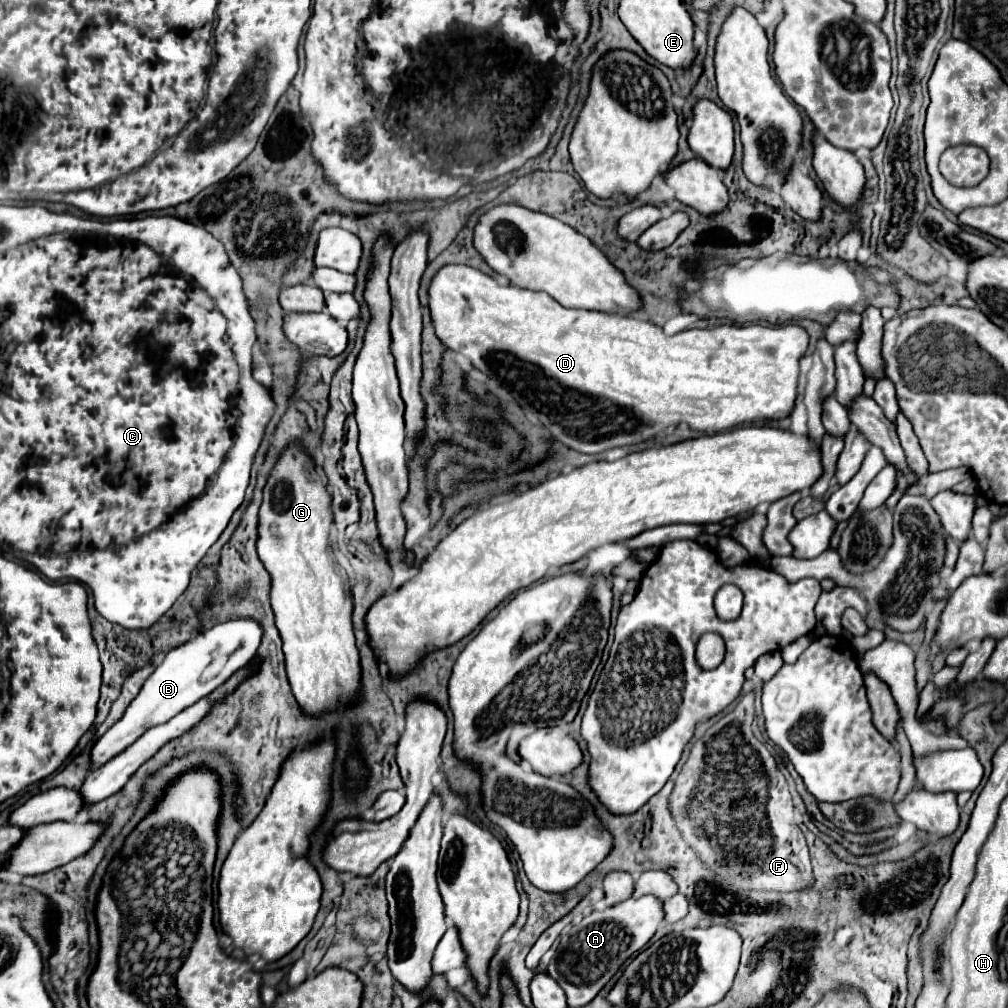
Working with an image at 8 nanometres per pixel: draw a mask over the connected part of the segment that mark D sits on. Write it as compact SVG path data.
M466 265L442 267L432 279L428 295L440 341L448 349L466 355L490 379L498 379L556 441L588 455L648 441L658 431L680 423L688 423L694 431L718 433L742 423L772 421L780 413L792 413L798 395L800 359L810 345L810 335L800 325L720 325L666 335L662 327L636 317L566 309L546 293L512 285L500 287L492 277Z

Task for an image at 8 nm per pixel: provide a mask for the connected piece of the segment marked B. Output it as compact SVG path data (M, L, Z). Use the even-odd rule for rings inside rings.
M228 619L196 633L186 643L168 651L162 663L154 669L154 673L144 681L140 693L130 703L124 717L96 741L96 745L92 747L92 765L98 767L110 761L130 743L134 743L136 737L140 737L146 729L166 723L182 709L194 705L198 697L212 693L218 685L222 685L222 681L226 681L234 671L238 671L256 655L262 635L264 629L256 619Z

